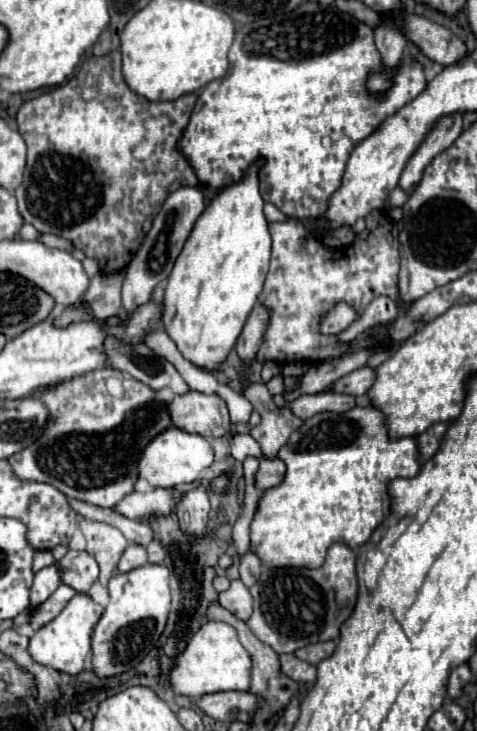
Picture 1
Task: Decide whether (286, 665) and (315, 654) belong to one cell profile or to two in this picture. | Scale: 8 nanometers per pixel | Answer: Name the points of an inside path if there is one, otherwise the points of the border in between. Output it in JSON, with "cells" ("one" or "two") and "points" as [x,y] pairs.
{"cells":"two","points":[[295,654],[299,659],[303,659],[303,661],[308,661],[309,663],[312,663],[313,665],[317,666]]}

